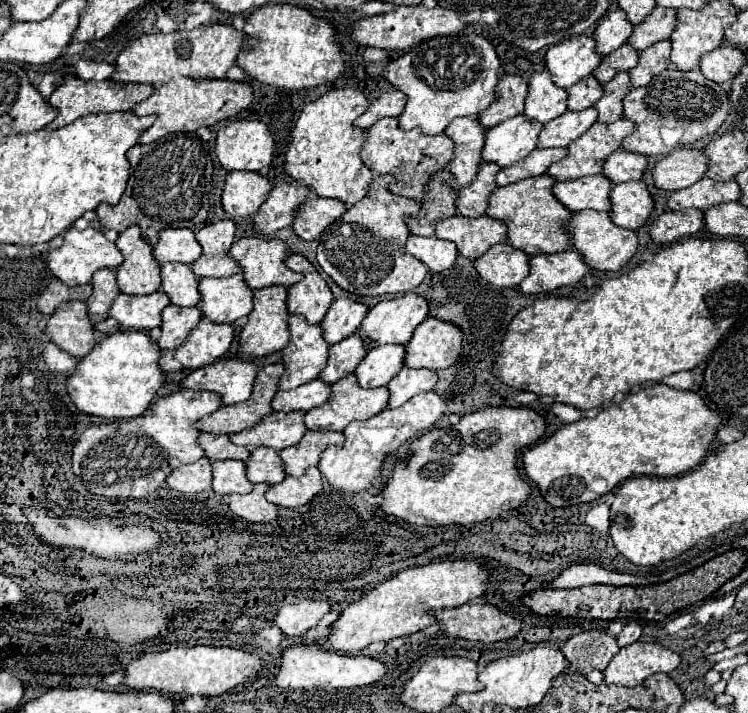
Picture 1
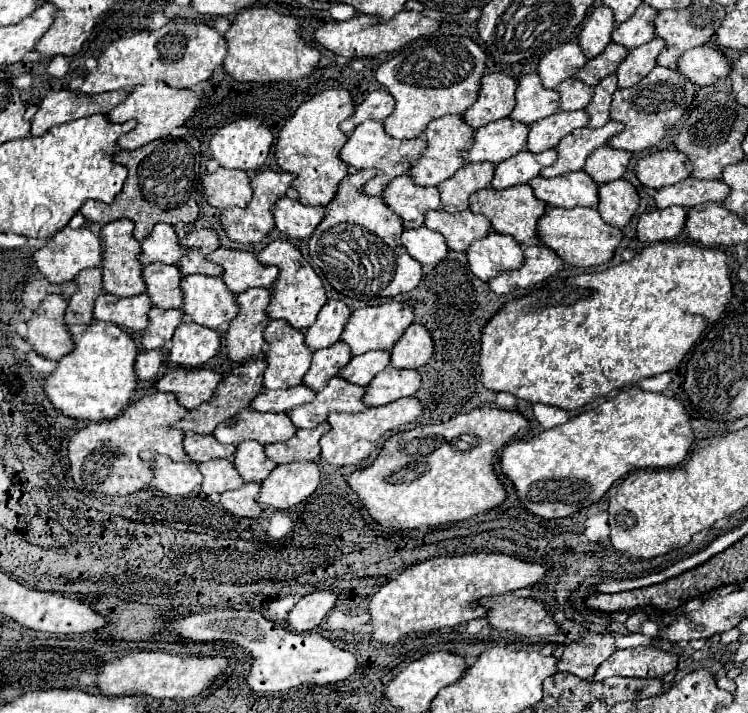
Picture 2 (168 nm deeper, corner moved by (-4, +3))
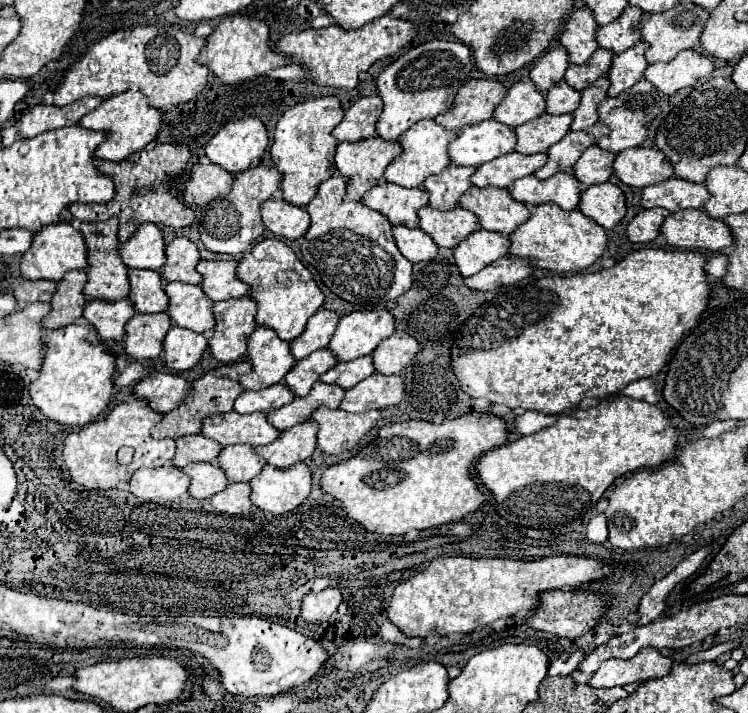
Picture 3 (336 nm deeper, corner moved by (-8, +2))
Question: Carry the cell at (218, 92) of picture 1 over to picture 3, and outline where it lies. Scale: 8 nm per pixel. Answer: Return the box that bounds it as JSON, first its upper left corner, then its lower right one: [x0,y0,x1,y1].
[79,89,163,163]

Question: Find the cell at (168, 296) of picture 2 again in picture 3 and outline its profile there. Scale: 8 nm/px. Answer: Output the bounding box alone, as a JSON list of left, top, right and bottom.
[129,269,169,313]

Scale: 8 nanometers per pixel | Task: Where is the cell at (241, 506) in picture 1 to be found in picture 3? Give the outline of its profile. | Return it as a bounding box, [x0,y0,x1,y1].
[211,483,251,515]

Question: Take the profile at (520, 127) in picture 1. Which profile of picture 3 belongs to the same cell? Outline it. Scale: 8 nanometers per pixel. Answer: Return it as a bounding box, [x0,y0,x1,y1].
[449,121,515,167]

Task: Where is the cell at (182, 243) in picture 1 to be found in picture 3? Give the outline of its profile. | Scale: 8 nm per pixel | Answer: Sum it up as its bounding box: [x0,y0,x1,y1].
[117,223,165,269]

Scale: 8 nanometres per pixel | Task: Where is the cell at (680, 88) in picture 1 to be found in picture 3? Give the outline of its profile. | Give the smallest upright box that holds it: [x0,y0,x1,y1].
[597,79,669,153]

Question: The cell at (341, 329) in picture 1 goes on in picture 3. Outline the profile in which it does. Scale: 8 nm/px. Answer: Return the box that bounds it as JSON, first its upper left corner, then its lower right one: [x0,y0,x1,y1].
[291,309,339,361]

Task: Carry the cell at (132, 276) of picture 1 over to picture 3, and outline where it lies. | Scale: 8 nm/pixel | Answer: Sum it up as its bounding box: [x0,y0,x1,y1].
[79,217,129,301]

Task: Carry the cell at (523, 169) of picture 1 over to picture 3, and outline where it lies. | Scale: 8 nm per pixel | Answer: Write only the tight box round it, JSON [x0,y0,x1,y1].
[471,151,547,187]

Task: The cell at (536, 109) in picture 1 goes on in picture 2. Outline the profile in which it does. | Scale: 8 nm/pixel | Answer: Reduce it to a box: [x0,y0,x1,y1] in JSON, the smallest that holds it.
[509,74,559,124]

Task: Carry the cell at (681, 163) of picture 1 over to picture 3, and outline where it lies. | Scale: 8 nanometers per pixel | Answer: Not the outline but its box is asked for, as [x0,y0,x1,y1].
[613,147,675,187]

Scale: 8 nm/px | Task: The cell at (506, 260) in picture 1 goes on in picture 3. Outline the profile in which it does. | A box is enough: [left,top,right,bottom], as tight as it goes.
[453,229,509,277]

